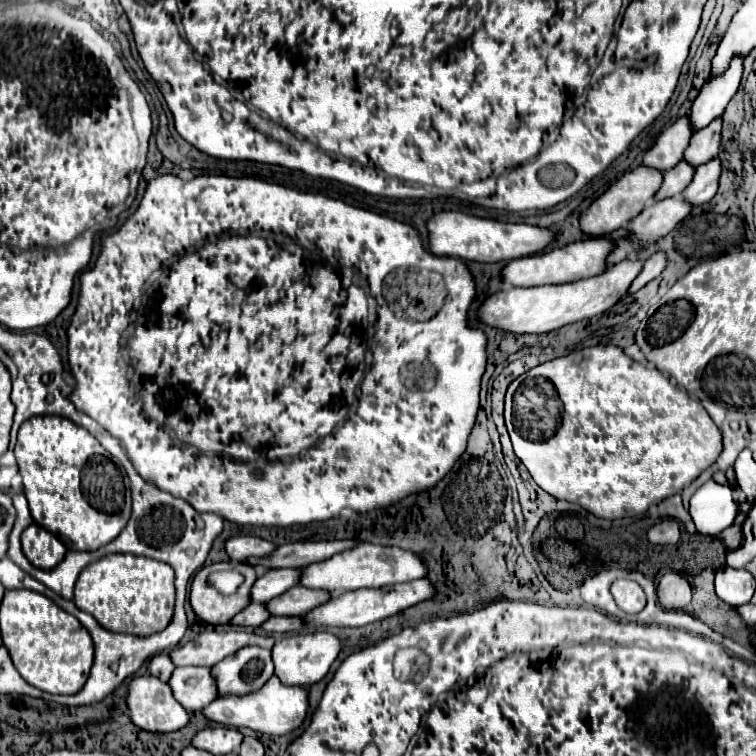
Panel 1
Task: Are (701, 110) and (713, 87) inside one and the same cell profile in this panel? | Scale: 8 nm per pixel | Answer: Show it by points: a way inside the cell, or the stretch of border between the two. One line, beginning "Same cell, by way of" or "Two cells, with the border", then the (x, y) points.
Same cell, by way of (712, 99)

